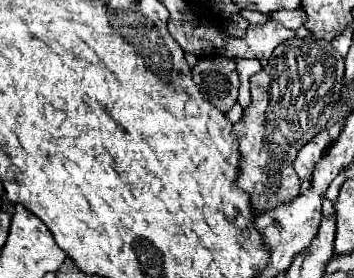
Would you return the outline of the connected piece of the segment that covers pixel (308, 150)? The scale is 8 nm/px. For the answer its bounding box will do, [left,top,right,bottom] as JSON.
[293,131,331,181]

